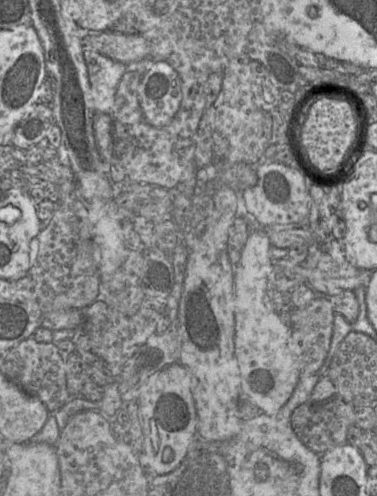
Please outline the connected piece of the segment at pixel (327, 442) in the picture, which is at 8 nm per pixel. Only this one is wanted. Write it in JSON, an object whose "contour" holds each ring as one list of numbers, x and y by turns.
{"contour":[[339,395,322,402,308,401,295,408,291,424,301,442,322,455,337,445,347,443,347,431,351,425,356,425,356,408]]}

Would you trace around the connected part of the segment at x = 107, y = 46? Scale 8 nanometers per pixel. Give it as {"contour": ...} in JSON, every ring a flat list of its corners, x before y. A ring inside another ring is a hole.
{"contour":[[105,31,86,36,83,39,83,47,84,45,91,46,99,53,127,65,151,58,149,43,140,34]]}

